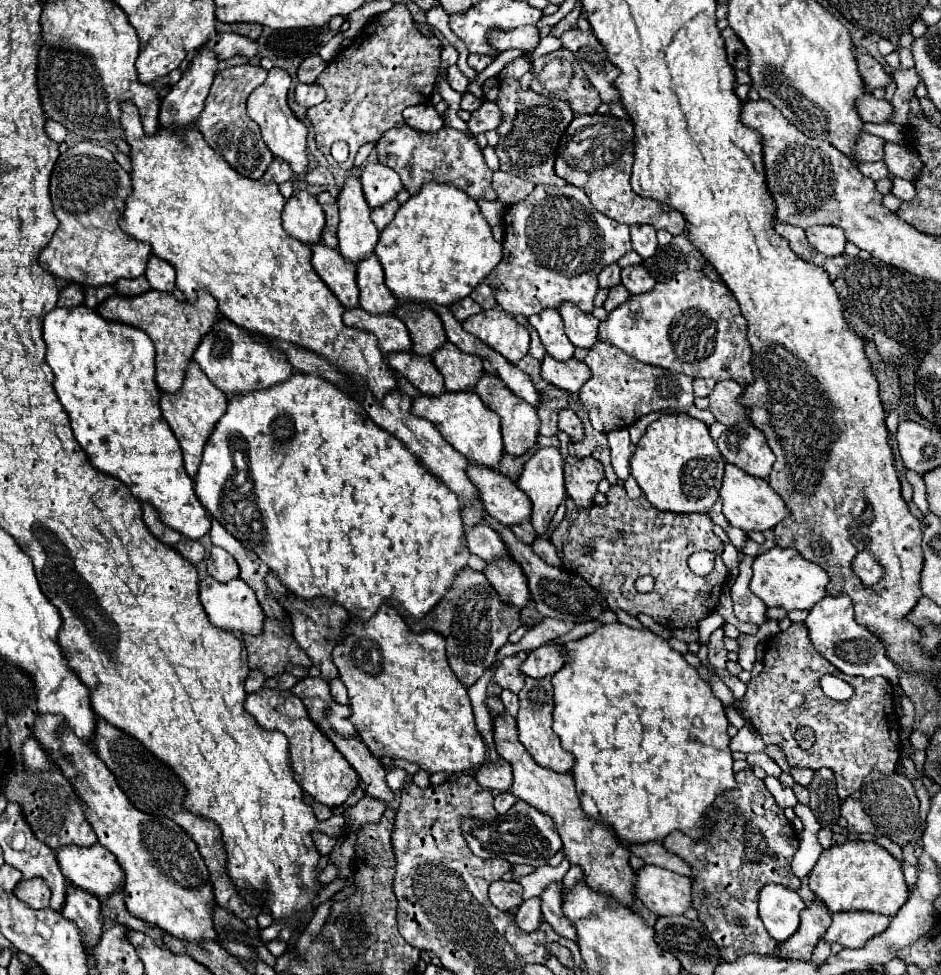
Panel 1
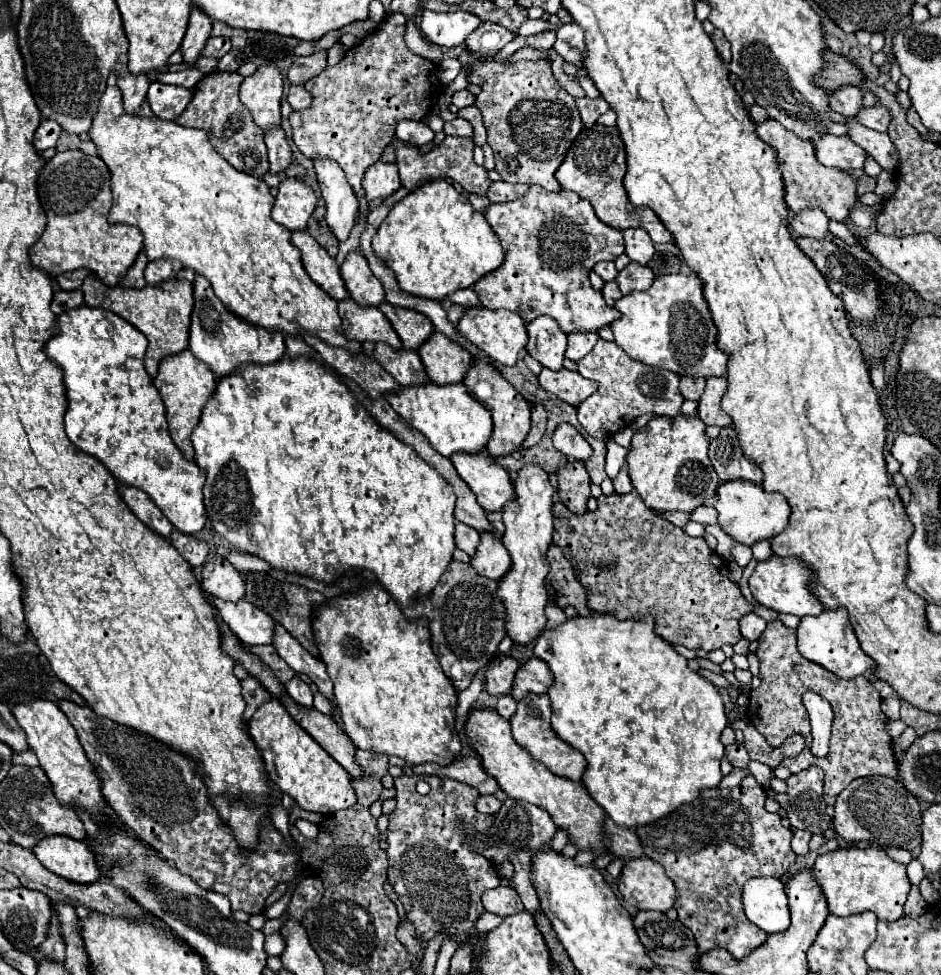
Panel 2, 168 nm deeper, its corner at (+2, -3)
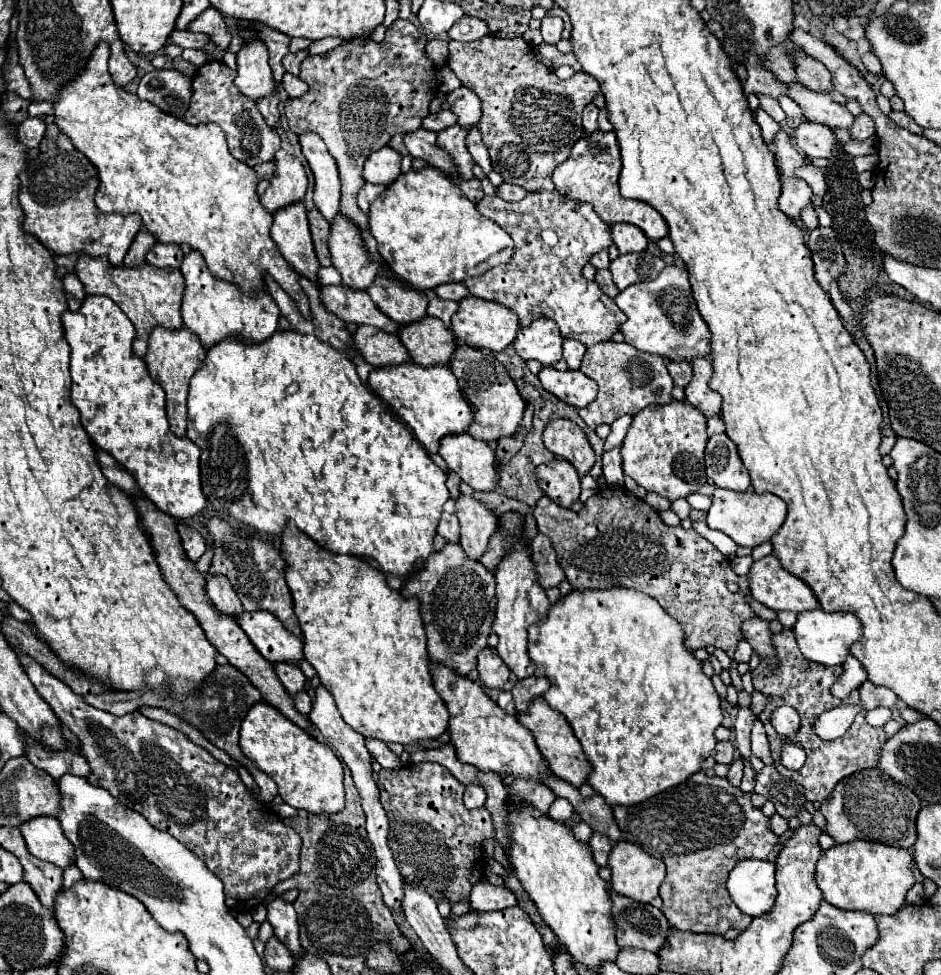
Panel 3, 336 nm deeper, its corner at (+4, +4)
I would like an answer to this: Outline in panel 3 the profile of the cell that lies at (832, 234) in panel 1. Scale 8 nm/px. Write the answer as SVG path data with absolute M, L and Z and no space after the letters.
M781 180L781 198L779 198L779 210L785 212L789 218L801 218L801 212L805 206L813 200L813 190L803 180Z

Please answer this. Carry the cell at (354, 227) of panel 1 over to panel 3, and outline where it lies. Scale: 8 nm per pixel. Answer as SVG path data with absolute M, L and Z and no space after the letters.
M313 132L299 136L303 154L315 174L315 206L325 216L327 222L333 222L341 206L341 180L335 158L329 154L327 146Z

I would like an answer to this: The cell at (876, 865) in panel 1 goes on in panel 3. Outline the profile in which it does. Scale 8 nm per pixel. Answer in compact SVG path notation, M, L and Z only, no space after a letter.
M853 840L847 844L835 844L833 848L825 850L817 862L815 878L817 884L825 896L825 902L843 908L843 910L861 910L869 914L895 914L903 904L905 904L905 894L907 890L915 884L915 878L911 874L911 864L913 854L905 848L895 848L895 846L885 846L869 840Z

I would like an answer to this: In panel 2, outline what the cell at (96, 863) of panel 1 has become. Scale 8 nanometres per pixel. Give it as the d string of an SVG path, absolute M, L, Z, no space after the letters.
M53 835L41 839L33 853L49 871L65 877L73 883L93 883L99 879L95 855L83 841L69 839L65 835Z

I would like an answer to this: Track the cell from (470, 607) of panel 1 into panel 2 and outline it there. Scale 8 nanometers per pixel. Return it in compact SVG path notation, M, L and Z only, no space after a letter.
M451 561L449 569L443 573L437 589L413 609L417 611L415 617L425 615L429 617L429 631L431 631L431 647L437 655L443 673L451 677L453 669L453 685L457 691L463 691L471 685L475 673L489 663L489 659L497 653L497 645L507 635L505 633L505 609L495 595L497 583L481 577L469 563Z

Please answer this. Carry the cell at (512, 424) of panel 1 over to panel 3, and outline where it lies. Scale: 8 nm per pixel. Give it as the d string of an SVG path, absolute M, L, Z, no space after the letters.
M459 346L453 354L449 368L457 376L465 398L471 402L475 410L475 422L469 426L467 432L473 438L485 442L493 442L503 436L513 436L523 418L523 410L527 402L521 398L515 382L509 378L505 366L495 358L495 354L481 348Z

